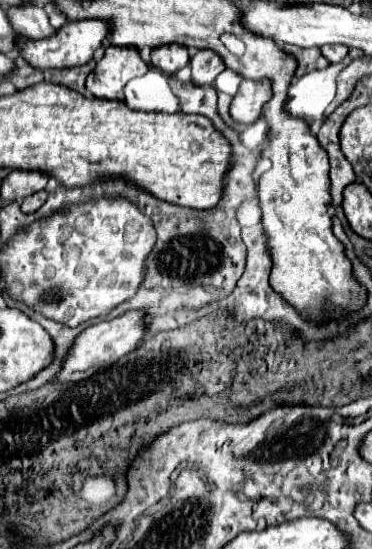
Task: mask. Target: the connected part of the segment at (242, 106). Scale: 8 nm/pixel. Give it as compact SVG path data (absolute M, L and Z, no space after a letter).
M243 80L237 96L231 102L231 116L237 122L253 124L261 112L265 102L271 100L271 80Z

